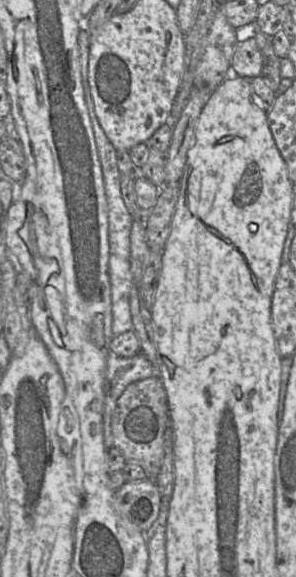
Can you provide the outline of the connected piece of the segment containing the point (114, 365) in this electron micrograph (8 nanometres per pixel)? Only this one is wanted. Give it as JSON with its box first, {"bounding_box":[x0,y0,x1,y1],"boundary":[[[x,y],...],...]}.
{"bounding_box":[103,351,155,449],"boundary":[[[111,351],[108,353],[103,410],[103,434],[107,449],[115,447],[113,445],[111,418],[115,411],[117,400],[131,383],[149,378],[152,375],[155,375],[155,370],[143,353],[131,358],[119,357]]]}

